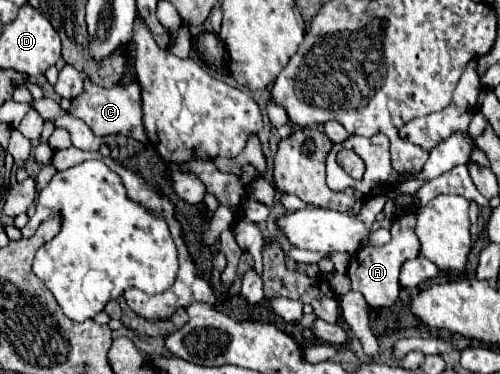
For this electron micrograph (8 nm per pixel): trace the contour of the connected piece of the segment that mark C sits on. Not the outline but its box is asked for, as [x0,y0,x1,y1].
[68,79,146,143]

